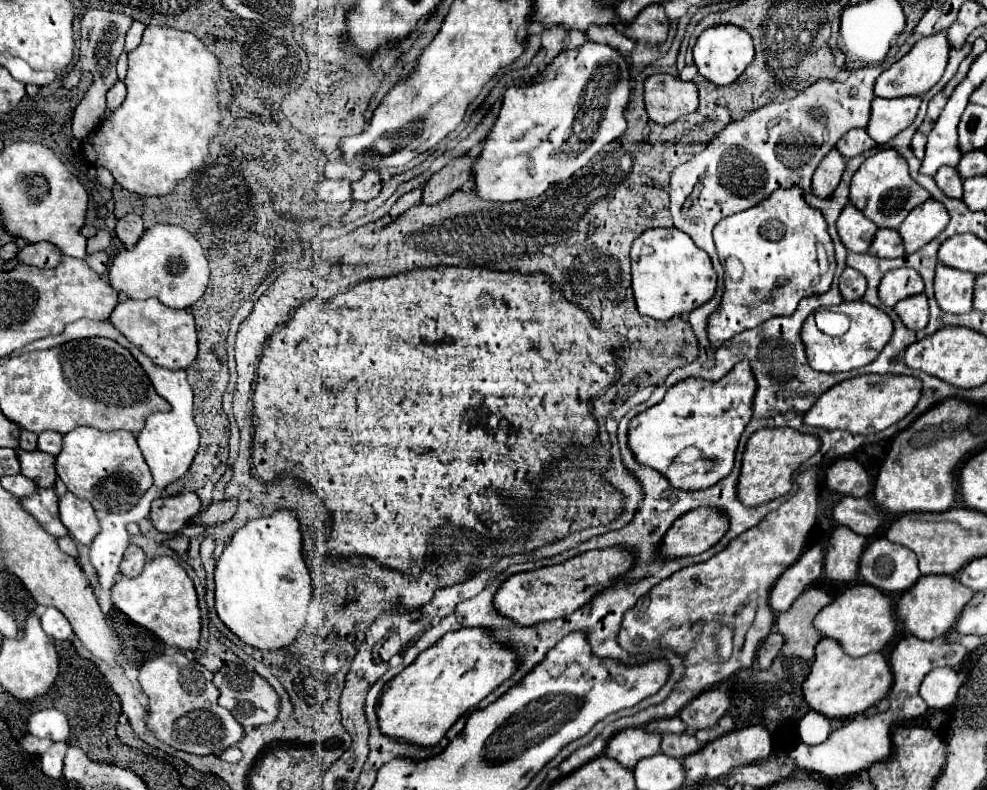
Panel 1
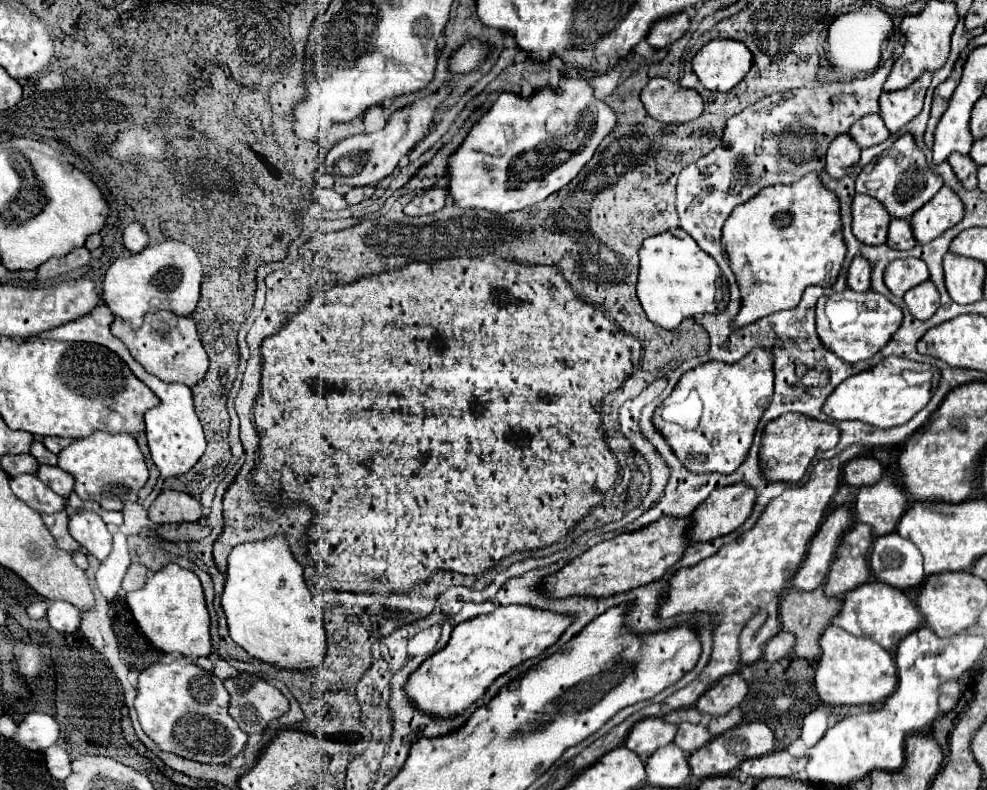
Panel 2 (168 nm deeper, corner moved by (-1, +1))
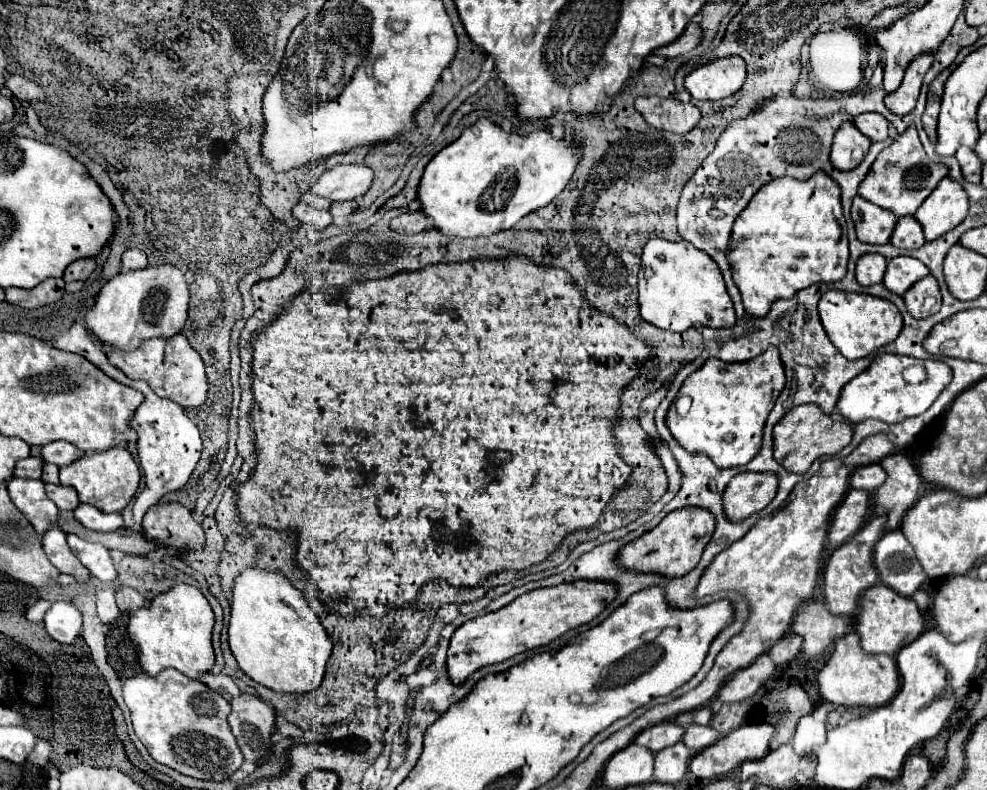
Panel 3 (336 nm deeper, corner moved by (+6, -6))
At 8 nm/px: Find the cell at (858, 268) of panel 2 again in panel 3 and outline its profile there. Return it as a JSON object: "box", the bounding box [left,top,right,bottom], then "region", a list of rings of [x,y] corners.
{"box":[856,253,888,285],"region":[[[870,253],[870,255],[862,255],[858,259],[856,265],[856,279],[860,285],[874,285],[874,283],[882,283],[884,273],[886,273],[886,265],[888,261],[878,255],[878,253]]]}

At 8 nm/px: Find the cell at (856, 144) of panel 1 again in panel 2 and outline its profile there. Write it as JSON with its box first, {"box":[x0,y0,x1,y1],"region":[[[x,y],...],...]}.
{"box":[849,114,889,148],"region":[[[869,114],[869,116],[863,116],[861,120],[857,120],[849,128],[849,136],[853,136],[857,146],[871,148],[871,146],[877,146],[877,144],[885,142],[889,138],[889,130],[881,122],[879,114]]]}

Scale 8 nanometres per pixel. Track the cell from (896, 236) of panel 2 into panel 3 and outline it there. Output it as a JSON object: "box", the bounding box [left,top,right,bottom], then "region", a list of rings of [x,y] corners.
{"box":[890,215,926,249],"region":[[[912,215],[898,217],[898,223],[896,223],[896,229],[892,233],[890,243],[896,245],[896,247],[904,247],[904,249],[918,249],[918,247],[922,247],[926,243],[922,225]]]}

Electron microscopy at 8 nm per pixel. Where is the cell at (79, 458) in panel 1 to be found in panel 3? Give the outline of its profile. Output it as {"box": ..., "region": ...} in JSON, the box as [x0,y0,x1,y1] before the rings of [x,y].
{"box":[60,447,140,513],"region":[[[114,447],[102,453],[86,453],[82,459],[74,461],[72,465],[60,467],[60,485],[74,487],[82,503],[90,503],[106,513],[114,513],[114,511],[122,511],[134,497],[140,485],[140,469],[134,463],[128,449]]]}

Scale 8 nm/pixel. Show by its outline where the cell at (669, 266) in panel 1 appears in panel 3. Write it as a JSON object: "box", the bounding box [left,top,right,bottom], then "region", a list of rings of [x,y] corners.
{"box":[638,239,736,333],"region":[[[650,239],[644,247],[644,253],[642,253],[642,267],[638,273],[638,291],[640,291],[638,301],[640,301],[642,317],[660,329],[680,333],[690,327],[718,329],[718,327],[732,327],[736,323],[734,305],[732,305],[732,299],[726,291],[720,267],[716,265],[714,259],[710,259],[710,255],[696,249],[688,241],[672,243],[672,241],[664,241],[664,239]]]}

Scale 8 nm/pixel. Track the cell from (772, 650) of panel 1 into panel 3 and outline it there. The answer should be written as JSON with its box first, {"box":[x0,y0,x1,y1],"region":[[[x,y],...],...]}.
{"box":[768,633,802,665],"region":[[[790,633],[790,635],[782,637],[782,639],[768,651],[768,655],[770,655],[770,659],[772,659],[776,665],[786,665],[786,663],[790,663],[790,661],[800,653],[800,649],[802,649],[802,637]]]}

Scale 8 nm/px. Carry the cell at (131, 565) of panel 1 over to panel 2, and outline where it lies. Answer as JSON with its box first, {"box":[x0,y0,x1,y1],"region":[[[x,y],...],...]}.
{"box":[121,564,149,592],"region":[[[131,564],[129,570],[127,570],[127,574],[125,574],[125,578],[123,578],[121,588],[123,588],[125,592],[129,592],[129,590],[139,590],[139,588],[145,584],[147,574],[149,574],[149,570],[147,570],[143,564]]]}

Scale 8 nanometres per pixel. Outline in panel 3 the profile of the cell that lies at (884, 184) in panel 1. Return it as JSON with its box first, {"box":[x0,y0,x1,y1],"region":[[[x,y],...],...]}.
{"box":[858,123,948,215],"region":[[[912,123],[902,135],[896,137],[896,143],[892,143],[886,151],[878,155],[874,161],[870,173],[860,183],[858,195],[864,199],[870,199],[872,203],[878,203],[880,207],[894,211],[894,215],[914,215],[916,209],[924,203],[924,199],[936,189],[936,185],[948,175],[948,167],[944,163],[930,163],[924,147],[920,143],[916,125]]]}

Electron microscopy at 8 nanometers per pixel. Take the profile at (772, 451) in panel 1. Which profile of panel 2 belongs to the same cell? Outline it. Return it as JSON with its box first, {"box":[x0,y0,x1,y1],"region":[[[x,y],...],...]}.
{"box":[759,414,839,484],"region":[[[783,414],[777,420],[771,420],[761,436],[759,448],[761,474],[765,476],[765,480],[797,484],[807,472],[807,466],[811,464],[815,454],[835,448],[837,442],[839,442],[839,428],[835,424],[817,422],[803,414]]]}

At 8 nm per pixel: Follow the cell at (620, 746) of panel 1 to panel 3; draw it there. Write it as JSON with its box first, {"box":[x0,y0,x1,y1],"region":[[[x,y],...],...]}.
{"box":[634,721,686,751],"region":[[[664,721],[664,723],[658,723],[658,725],[652,725],[652,727],[644,729],[644,731],[634,739],[634,743],[644,745],[644,747],[648,747],[648,749],[652,749],[652,751],[660,751],[660,749],[664,749],[664,747],[668,747],[668,745],[678,743],[678,741],[682,739],[684,731],[686,731],[686,729],[680,727],[680,725],[676,725],[674,721]]]}

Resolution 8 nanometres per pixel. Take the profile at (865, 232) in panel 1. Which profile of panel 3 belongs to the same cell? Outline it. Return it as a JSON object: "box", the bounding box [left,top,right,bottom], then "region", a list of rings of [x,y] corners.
{"box":[852,195,898,243],"region":[[[856,195],[852,203],[852,219],[856,225],[856,235],[864,243],[888,243],[898,221],[892,211],[886,211],[860,195]]]}

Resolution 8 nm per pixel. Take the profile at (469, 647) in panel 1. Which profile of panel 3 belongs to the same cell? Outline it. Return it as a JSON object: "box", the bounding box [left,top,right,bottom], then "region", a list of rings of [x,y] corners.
{"box":[448,579,616,685],"region":[[[586,579],[574,583],[562,583],[554,587],[540,587],[522,593],[510,605],[486,613],[482,617],[470,619],[454,631],[448,649],[448,675],[458,685],[464,683],[474,671],[482,669],[484,665],[500,663],[516,653],[524,653],[528,649],[538,649],[542,645],[548,645],[562,633],[592,621],[614,599],[616,599],[616,587],[612,583],[586,581]]]}

